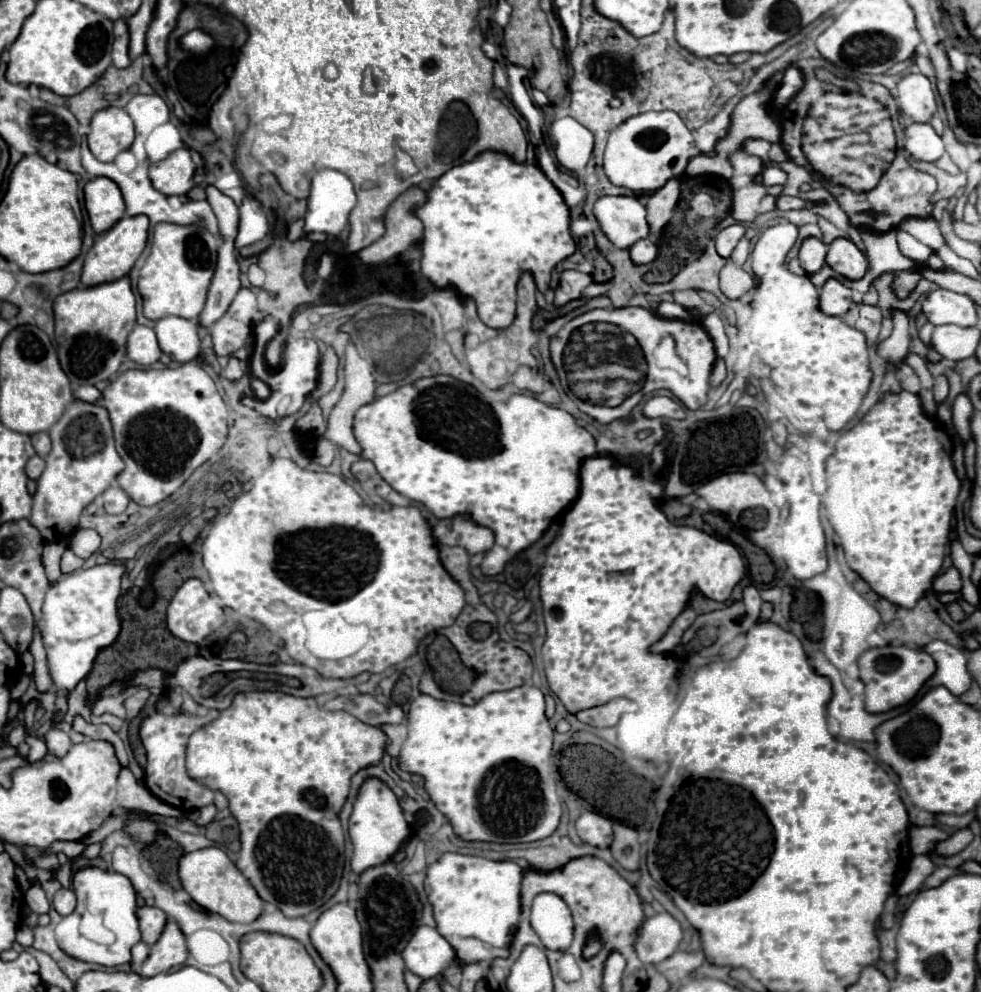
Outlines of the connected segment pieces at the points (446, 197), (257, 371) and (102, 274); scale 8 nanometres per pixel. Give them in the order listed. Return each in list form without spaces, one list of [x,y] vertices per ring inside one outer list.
[[[485,151],[481,153],[477,159],[469,161],[469,163],[463,163],[459,167],[453,167],[451,171],[447,171],[445,175],[441,175],[439,179],[431,181],[431,191],[429,191],[429,201],[417,209],[417,215],[421,217],[423,225],[425,225],[425,237],[423,237],[423,259],[421,259],[421,273],[433,281],[437,287],[455,287],[461,295],[465,297],[471,297],[475,299],[477,303],[477,311],[479,311],[479,317],[485,325],[493,327],[493,329],[503,329],[507,325],[511,325],[511,321],[515,319],[515,285],[517,285],[517,279],[523,271],[531,271],[535,281],[537,281],[537,287],[539,291],[545,291],[549,281],[551,281],[551,271],[553,267],[567,259],[569,255],[575,253],[575,241],[571,239],[571,233],[569,233],[569,209],[561,197],[561,193],[557,191],[557,187],[545,177],[545,173],[535,167],[535,165],[525,165],[525,163],[515,163],[511,157],[503,155],[503,153],[493,153],[493,151]]]
[[[299,339],[295,343],[289,343],[287,347],[287,355],[289,359],[277,369],[271,369],[265,361],[265,345],[257,347],[251,357],[249,357],[249,369],[251,369],[251,375],[253,377],[259,377],[261,381],[265,381],[269,387],[271,387],[271,397],[267,401],[257,401],[257,399],[241,399],[243,405],[259,411],[261,415],[265,417],[273,417],[273,419],[279,419],[281,413],[279,413],[279,407],[283,405],[283,399],[289,397],[289,415],[297,413],[301,409],[301,405],[305,403],[305,399],[313,393],[313,389],[317,387],[317,381],[319,381],[319,349],[317,349],[317,343],[313,339]]]
[[[125,215],[111,229],[99,233],[95,237],[93,247],[87,251],[83,273],[81,273],[81,283],[99,285],[99,283],[115,281],[115,279],[129,275],[131,267],[135,265],[135,261],[139,259],[139,255],[143,253],[143,249],[147,245],[147,235],[149,235],[147,231],[149,231],[149,219],[145,215],[137,215],[137,217]]]

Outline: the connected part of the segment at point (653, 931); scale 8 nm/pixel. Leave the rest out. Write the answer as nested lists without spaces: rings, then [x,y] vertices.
[[[657,913],[641,925],[635,949],[645,965],[657,965],[677,951],[681,939],[681,925],[669,913]]]

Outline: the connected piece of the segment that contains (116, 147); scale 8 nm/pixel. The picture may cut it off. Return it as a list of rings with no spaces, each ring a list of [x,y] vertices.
[[[107,107],[93,115],[89,149],[99,161],[113,161],[123,149],[133,143],[133,121],[119,107]]]

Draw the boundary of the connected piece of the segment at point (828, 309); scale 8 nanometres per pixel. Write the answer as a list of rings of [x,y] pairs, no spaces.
[[[829,279],[823,287],[821,287],[821,299],[819,299],[819,309],[825,315],[835,315],[841,317],[849,311],[851,305],[851,289],[845,287],[843,283],[839,283],[837,279]]]

